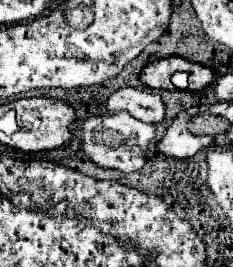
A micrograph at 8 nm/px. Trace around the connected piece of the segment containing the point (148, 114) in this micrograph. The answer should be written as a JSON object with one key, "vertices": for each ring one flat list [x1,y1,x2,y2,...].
{"vertices":[[123,87,109,97,107,109,109,113,127,111,143,123,161,123,165,119,165,103,159,91,149,93,133,87]]}

